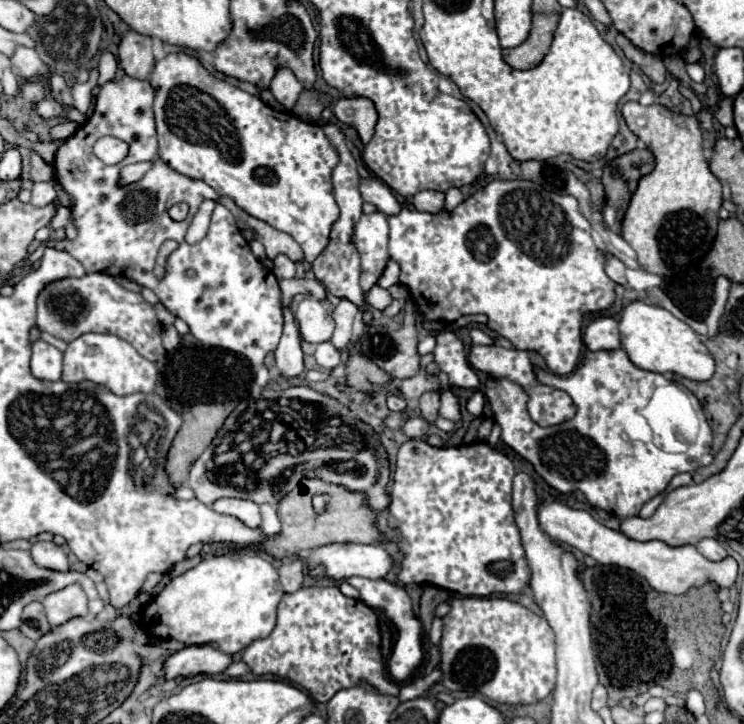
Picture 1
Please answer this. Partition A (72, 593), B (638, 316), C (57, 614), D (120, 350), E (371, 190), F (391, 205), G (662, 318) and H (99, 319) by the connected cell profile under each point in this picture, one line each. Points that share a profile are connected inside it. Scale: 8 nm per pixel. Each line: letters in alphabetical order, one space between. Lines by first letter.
A C
B G
D
E F
H

